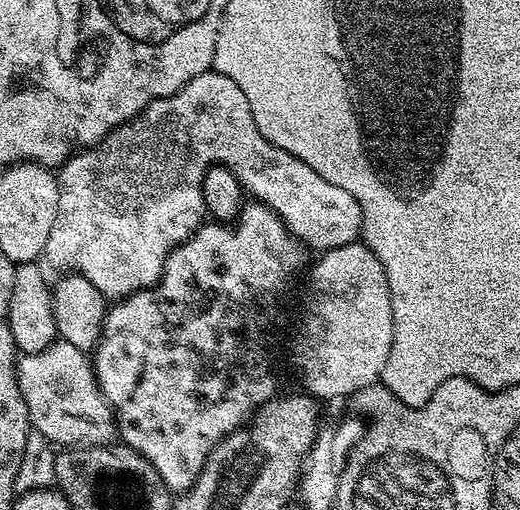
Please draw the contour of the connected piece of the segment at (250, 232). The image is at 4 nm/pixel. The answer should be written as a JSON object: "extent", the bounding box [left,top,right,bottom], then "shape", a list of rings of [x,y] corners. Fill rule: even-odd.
{"extent":[92,201,307,492],"shape":[[[246,201],[240,214],[228,224],[216,220],[206,221],[191,235],[186,242],[178,246],[165,257],[161,279],[148,290],[136,290],[134,294],[114,301],[106,309],[105,323],[101,329],[101,339],[97,341],[96,350],[92,351],[93,371],[97,374],[97,383],[101,394],[109,401],[117,424],[120,441],[139,452],[159,472],[163,484],[167,484],[170,492],[184,492],[193,487],[193,481],[205,467],[211,451],[218,446],[228,434],[244,427],[247,419],[261,409],[278,393],[277,382],[273,379],[273,370],[269,367],[269,333],[273,330],[273,321],[277,318],[277,309],[281,306],[281,297],[285,289],[293,282],[297,273],[304,271],[307,248],[285,226],[285,222],[264,202]]]}

